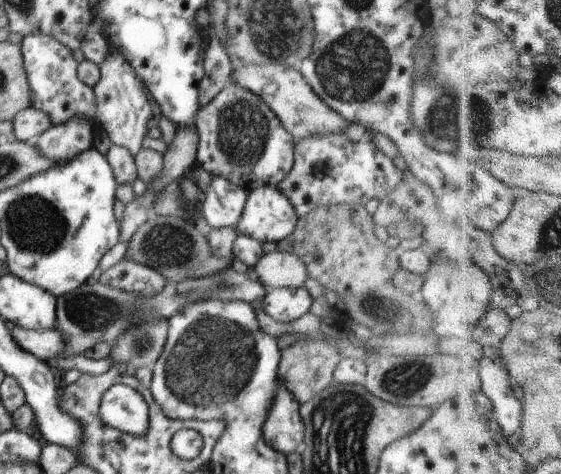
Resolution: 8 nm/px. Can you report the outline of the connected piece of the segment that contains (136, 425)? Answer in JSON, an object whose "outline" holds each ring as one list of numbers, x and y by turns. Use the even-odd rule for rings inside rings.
{"outline":[[117,382,104,392,97,417,105,426,138,438,149,430,148,404,138,390,123,383]]}

